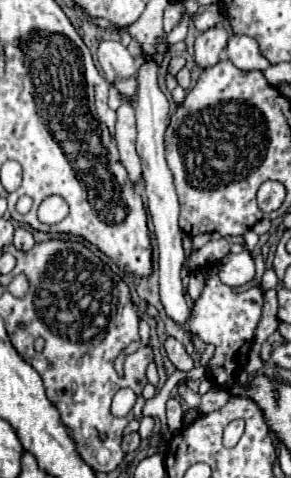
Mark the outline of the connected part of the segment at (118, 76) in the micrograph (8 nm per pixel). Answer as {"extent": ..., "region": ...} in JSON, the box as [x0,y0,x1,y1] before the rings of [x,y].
{"extent":[98,41,144,101],"region":[[[102,41],[98,45],[98,61],[100,67],[104,69],[108,83],[116,85],[124,101],[130,101],[130,97],[138,89],[136,73],[144,59],[140,55],[132,57],[128,49],[118,41]]]}

